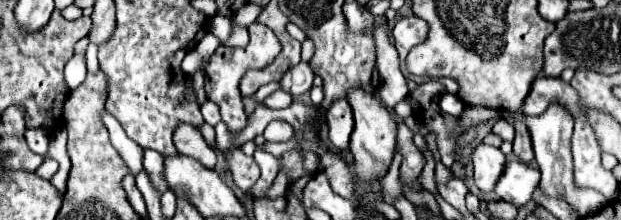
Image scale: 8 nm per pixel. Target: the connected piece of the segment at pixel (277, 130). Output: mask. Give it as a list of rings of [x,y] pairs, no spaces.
[[[272,121],[264,131],[266,141],[290,141],[294,137],[294,129],[286,121]]]

